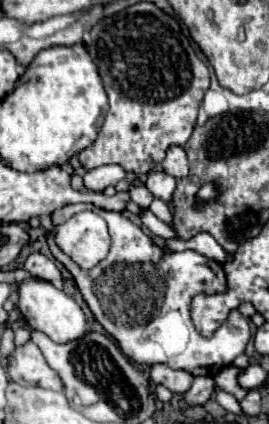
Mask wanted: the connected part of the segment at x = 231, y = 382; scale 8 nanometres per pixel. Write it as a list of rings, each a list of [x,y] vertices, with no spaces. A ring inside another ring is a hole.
[[[236,366],[222,368],[222,372],[218,372],[218,376],[214,376],[216,388],[232,394],[232,396],[240,402],[240,400],[246,398],[246,394],[250,392],[250,390],[246,390],[246,388],[242,388],[242,386],[238,384],[238,376],[240,376],[242,372],[244,372],[244,370],[242,370],[242,368],[236,368]]]

